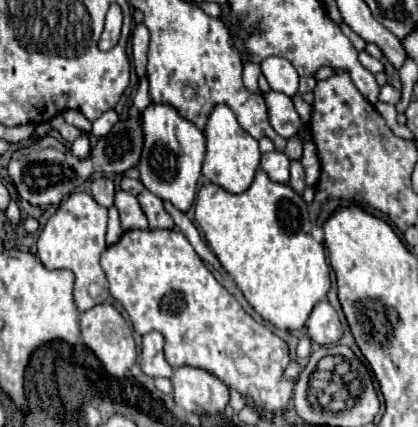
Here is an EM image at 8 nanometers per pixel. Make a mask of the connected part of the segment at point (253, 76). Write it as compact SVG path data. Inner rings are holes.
M246 64L244 66L244 86L254 94L262 94L260 88L258 88L258 76L260 76L258 64Z

